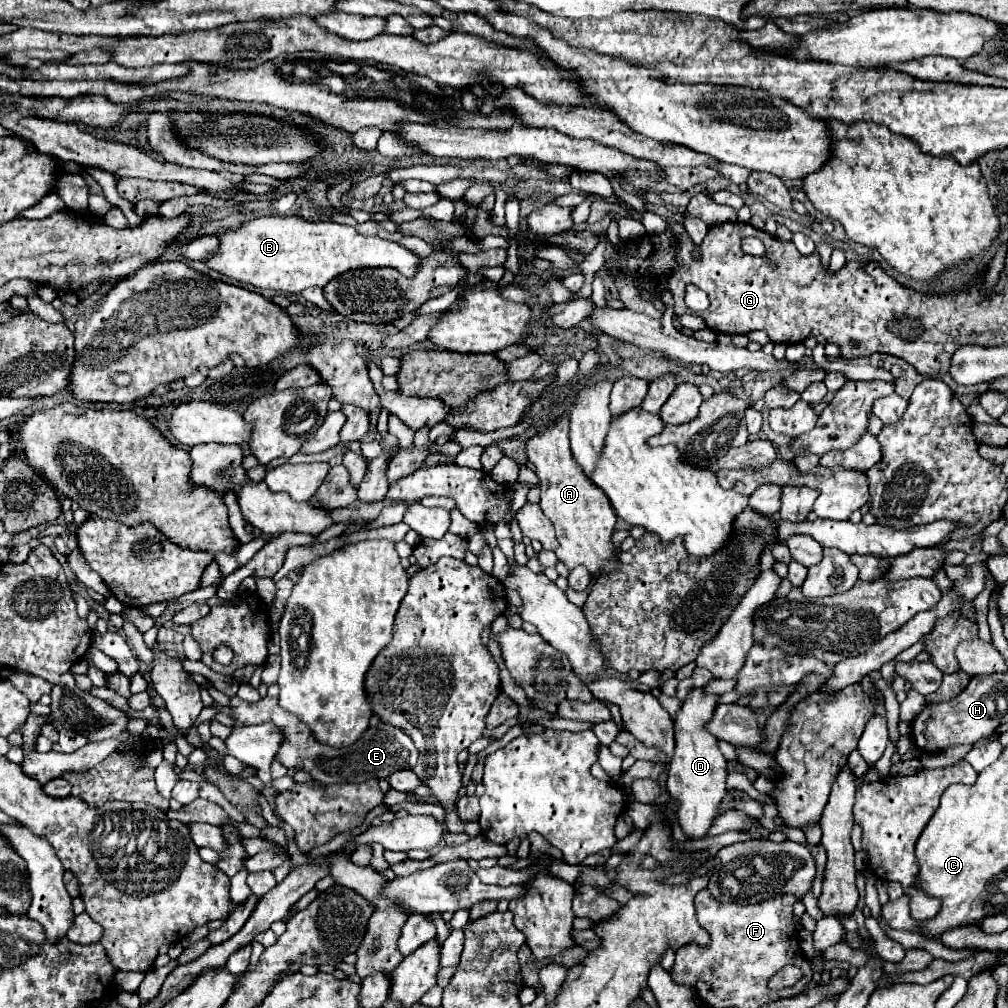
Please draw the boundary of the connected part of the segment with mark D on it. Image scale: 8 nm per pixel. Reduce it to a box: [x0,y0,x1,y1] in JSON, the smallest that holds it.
[666,692,726,840]

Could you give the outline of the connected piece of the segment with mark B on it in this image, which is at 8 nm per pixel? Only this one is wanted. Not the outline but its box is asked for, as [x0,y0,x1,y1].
[208,216,420,292]

